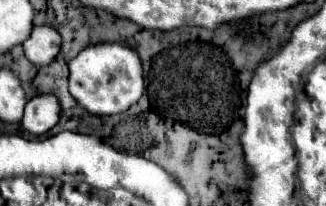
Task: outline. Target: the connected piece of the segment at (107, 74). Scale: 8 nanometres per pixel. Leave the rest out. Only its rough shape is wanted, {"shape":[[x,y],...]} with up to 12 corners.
{"shape":[[96,44],[70,60],[70,94],[96,116],[144,92],[132,48]]}

